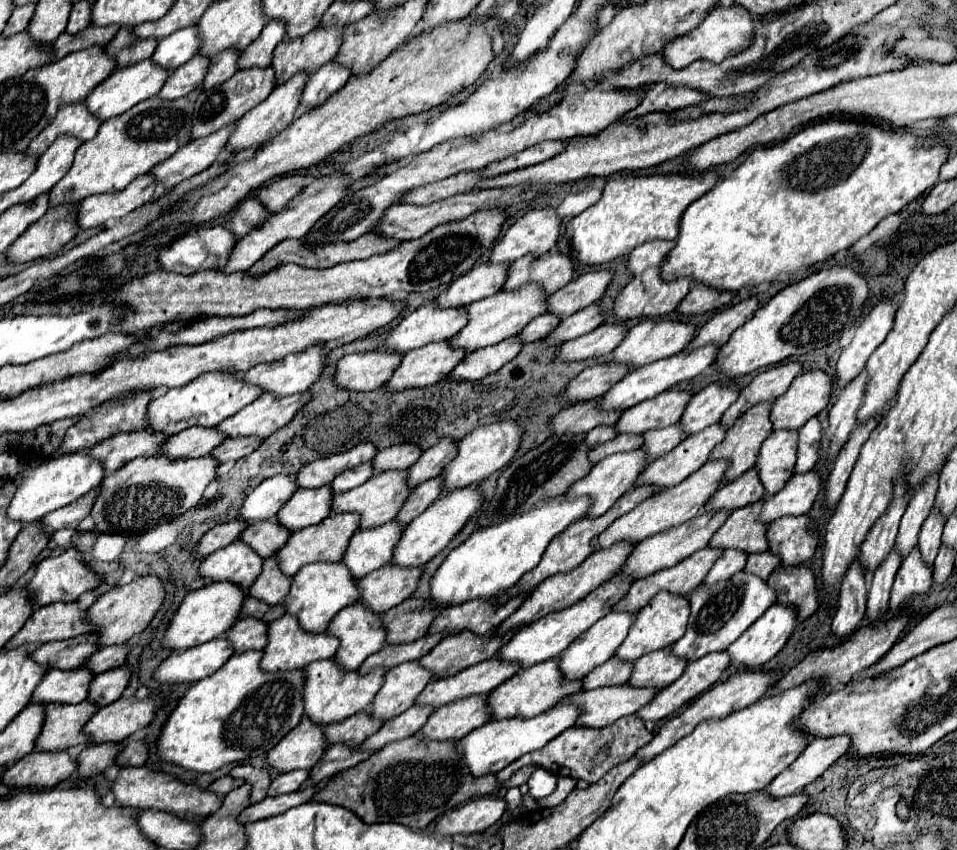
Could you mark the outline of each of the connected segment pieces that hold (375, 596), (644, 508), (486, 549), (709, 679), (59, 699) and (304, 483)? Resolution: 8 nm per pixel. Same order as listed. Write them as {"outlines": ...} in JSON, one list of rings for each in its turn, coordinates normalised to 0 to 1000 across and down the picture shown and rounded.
{"outlines":[[[[404,664],[373,682],[373,708],[392,722],[400,722],[432,699],[438,678],[440,668],[415,668]]],[[[758,541],[739,544],[728,555],[724,555],[720,562],[716,562],[710,572],[695,574],[695,576],[687,579],[684,584],[678,584],[664,600],[659,600],[659,605],[653,605],[653,607],[645,609],[632,626],[628,626],[622,635],[618,635],[620,647],[626,649],[626,647],[638,645],[641,640],[647,640],[647,638],[666,640],[666,638],[674,635],[676,631],[684,631],[689,626],[695,626],[699,621],[705,621],[705,619],[714,616],[716,612],[726,609],[730,605],[730,598],[735,598],[735,593],[749,579],[751,565],[755,562],[758,553],[760,553],[760,544]]],[[[590,584],[574,588],[546,607],[536,607],[526,616],[503,621],[494,626],[482,642],[469,649],[465,661],[457,668],[450,680],[448,704],[457,715],[484,711],[492,706],[515,706],[524,696],[532,694],[536,687],[544,682],[546,675],[555,673],[574,642],[574,638],[588,626],[595,616],[605,612],[615,598],[613,586],[605,586],[601,591],[590,588]]],[[[749,767],[743,772],[735,772],[735,776],[726,776],[718,781],[714,795],[705,800],[701,807],[693,809],[684,824],[680,824],[674,833],[666,838],[672,849],[689,849],[703,838],[707,838],[712,831],[722,826],[724,821],[732,819],[737,812],[741,812],[760,786],[760,767]]],[[[51,786],[34,814],[32,828],[83,828],[91,821],[95,791],[89,786],[60,788]]],[[[388,520],[373,522],[365,532],[348,534],[348,536],[342,536],[338,541],[329,541],[329,544],[321,546],[310,558],[308,569],[310,569],[310,574],[335,574],[335,572],[342,572],[342,569],[346,569],[346,565],[354,555],[358,555],[363,551],[369,551],[369,548],[373,548],[377,544],[386,544],[392,534],[394,534],[394,529],[392,529],[392,525]]]]}

